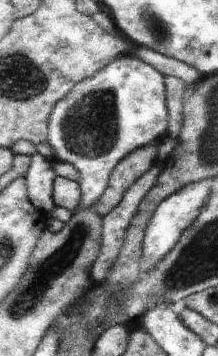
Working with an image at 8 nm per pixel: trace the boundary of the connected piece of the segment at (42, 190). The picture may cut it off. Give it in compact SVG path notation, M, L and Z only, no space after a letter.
M40 153L30 157L31 166L24 176L29 200L45 214L48 220L48 217L51 217L51 210L55 210L56 207L52 192L56 174L51 168L52 161L49 161Z

